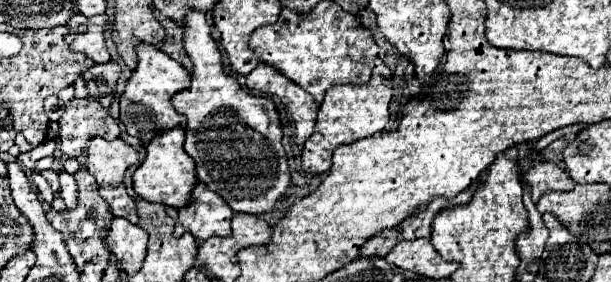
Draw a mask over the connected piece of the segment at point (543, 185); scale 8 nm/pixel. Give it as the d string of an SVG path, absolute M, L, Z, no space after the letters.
M540 162L534 164L528 172L522 174L522 182L532 188L532 202L536 204L544 192L570 192L574 188L572 178L568 178L568 172L560 170L552 162Z

